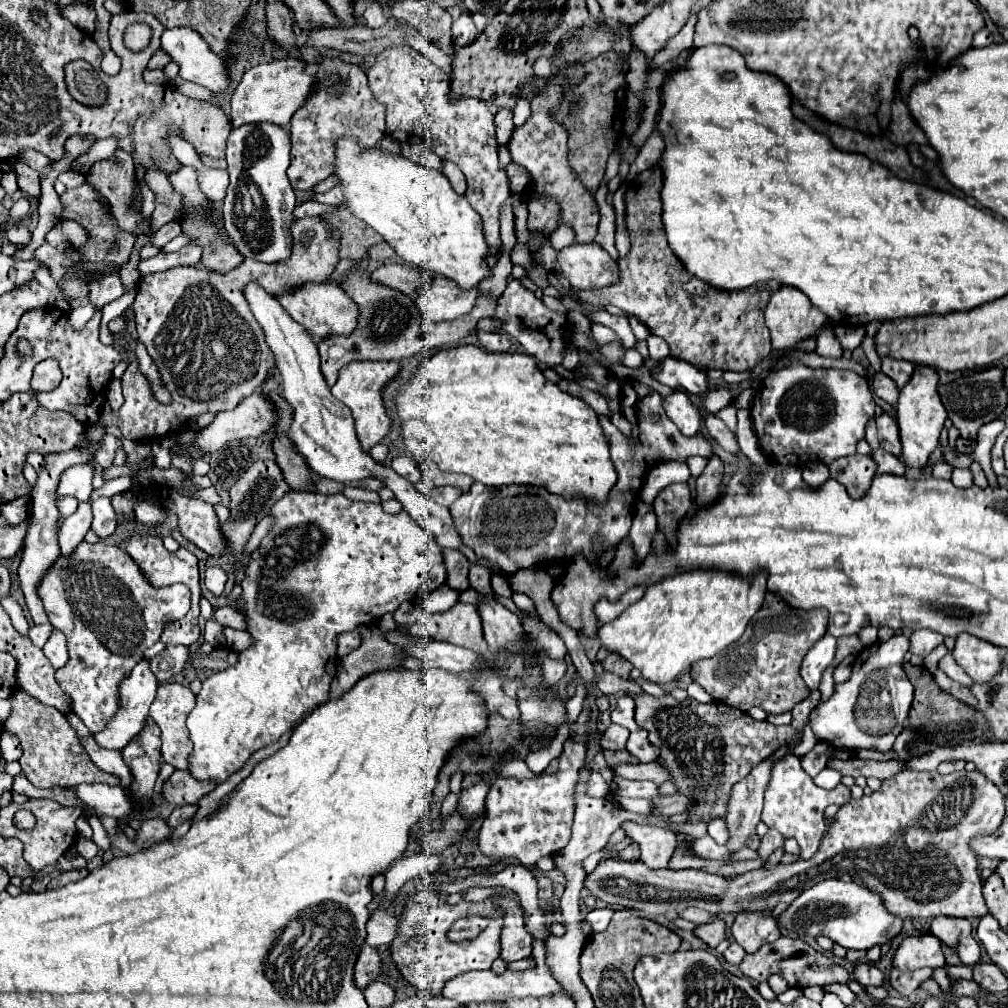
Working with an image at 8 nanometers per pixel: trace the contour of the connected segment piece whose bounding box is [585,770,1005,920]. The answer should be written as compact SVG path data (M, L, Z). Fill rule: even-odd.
M903 770L887 780L871 796L861 800L849 800L835 814L835 822L829 826L815 858L797 860L795 864L779 864L769 870L745 872L733 880L703 872L703 870L671 870L659 868L651 870L643 862L625 862L625 860L599 860L597 868L587 874L585 888L599 900L607 902L611 908L629 908L639 916L659 916L671 910L683 910L687 906L703 908L713 915L737 914L743 910L771 910L777 902L789 902L799 896L805 888L827 880L847 876L855 882L863 882L869 890L879 894L887 912L897 918L933 918L937 914L971 918L987 914L987 906L981 894L981 878L977 872L977 856L969 848L969 840L979 832L995 832L1005 816L1005 796L999 788L985 778L979 770L955 772L941 776L937 772L911 772Z

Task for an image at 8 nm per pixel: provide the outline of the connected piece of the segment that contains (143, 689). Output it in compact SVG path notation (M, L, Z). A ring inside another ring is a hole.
M143 660L139 662L139 666L135 666L135 670L131 672L131 678L123 680L123 686L121 686L121 702L119 702L119 714L115 716L113 724L107 726L107 730L95 734L95 742L101 746L101 748L107 748L107 750L121 750L145 724L147 716L149 716L149 706L155 698L155 692L157 692L157 686L159 686L159 680L155 678L155 674L151 672L151 660Z

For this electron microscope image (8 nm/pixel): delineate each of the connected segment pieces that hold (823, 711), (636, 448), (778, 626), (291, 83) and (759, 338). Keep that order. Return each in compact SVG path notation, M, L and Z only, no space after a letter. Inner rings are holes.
M893 636L889 640L877 640L875 644L863 648L853 664L853 674L847 682L837 684L833 696L825 702L819 704L809 720L811 720L811 728L817 736L819 742L827 742L835 748L845 748L845 750L881 750L881 752L889 752L895 744L897 734L901 734L905 720L909 716L909 708L913 702L913 686L903 670L903 658L909 650L909 638L907 636Z
M625 378L621 382L621 414L631 424L631 438L621 434L607 416L599 416L599 424L609 442L611 460L617 470L617 482L611 488L605 502L587 502L583 496L565 500L551 494L543 486L501 486L487 488L479 482L471 486L455 504L451 504L453 526L463 544L473 548L479 558L495 562L503 572L517 572L521 568L533 568L539 560L563 560L567 562L577 552L591 550L591 536L603 536L605 546L619 542L629 534L635 502L641 496L645 476L659 462L685 462L691 456L713 456L713 444L707 436L697 432L693 438L683 436L677 426L667 418L663 410L663 396L641 382L639 378ZM519 488L515 494L513 490Z
M767 594L763 606L751 618L745 634L737 642L727 646L725 652L719 652L713 658L695 662L695 666L691 666L691 678L697 684L701 684L715 700L725 702L727 706L735 706L739 710L749 710L751 706L759 706L765 712L775 712L775 714L787 712L797 702L807 698L811 692L807 688L807 684L803 682L799 668L801 668L801 662L803 662L805 654L809 652L809 648L825 632L827 632L827 610L791 610L791 608L787 608L785 602L779 602L779 598L775 598L775 594Z
M283 58L275 62L263 62L249 68L231 98L231 126L239 128L243 124L271 122L277 126L287 126L295 110L305 104L307 94L313 90L313 76L303 72L303 60Z
M659 166L641 172L629 182L625 206L631 250L625 258L617 258L619 280L605 288L575 292L575 296L587 306L605 308L607 304L613 304L629 316L637 316L651 334L669 344L671 356L687 360L701 370L719 368L745 372L755 368L767 360L773 350L763 312L771 292L777 292L781 284L761 282L761 288L751 286L739 292L723 292L693 278L667 244L661 224L661 186L663 176Z

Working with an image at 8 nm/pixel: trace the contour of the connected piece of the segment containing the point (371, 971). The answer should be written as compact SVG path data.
M365 944L357 958L357 966L355 966L355 986L359 986L363 990L373 980L381 978L383 972L385 970L383 970L383 962L379 958L379 952L375 948L371 948L369 944Z

